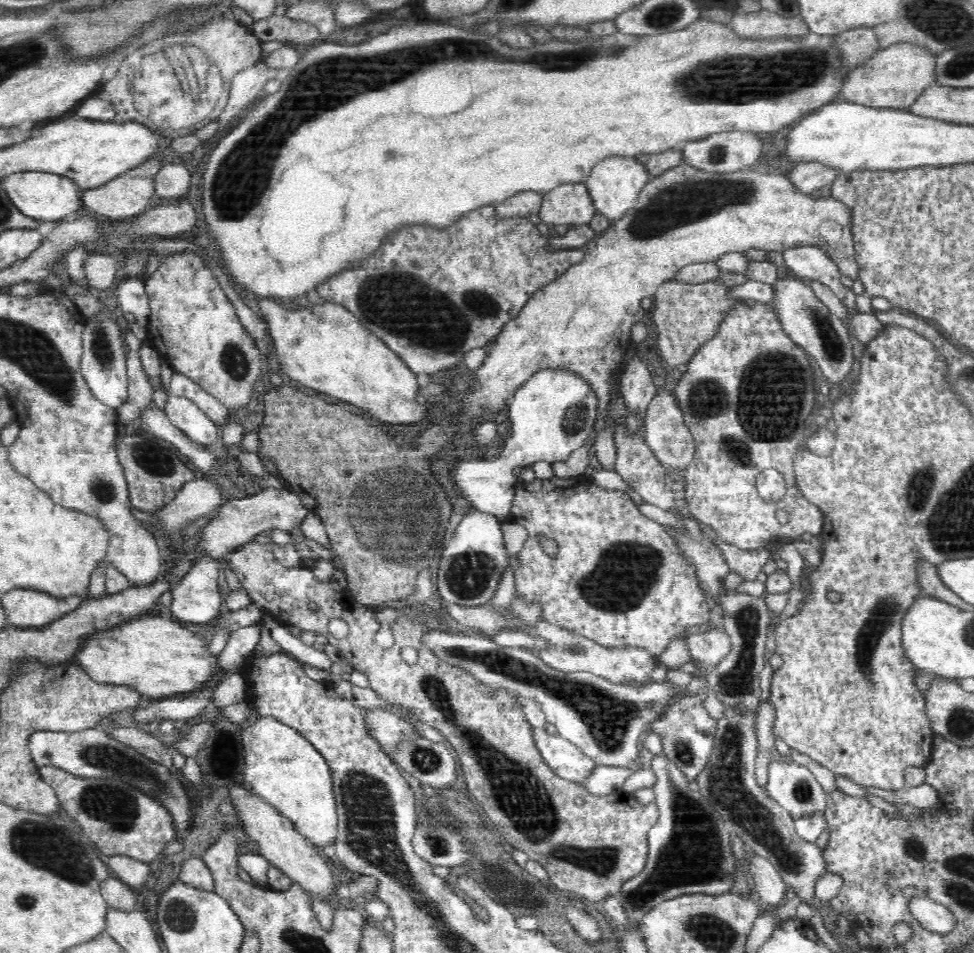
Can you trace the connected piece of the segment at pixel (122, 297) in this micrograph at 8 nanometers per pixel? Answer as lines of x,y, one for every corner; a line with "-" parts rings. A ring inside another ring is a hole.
127,277
117,282
109,292
112,299
118,302
119,312
130,313
136,317
136,323
147,329
150,319
150,306
145,283
141,278

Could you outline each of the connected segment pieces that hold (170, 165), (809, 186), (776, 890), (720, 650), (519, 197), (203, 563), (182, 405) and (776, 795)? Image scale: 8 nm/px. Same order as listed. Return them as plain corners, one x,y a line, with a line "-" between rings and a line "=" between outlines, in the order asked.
167,160
154,177
155,196
176,199
188,194
192,186
192,171
186,164
=
818,161
796,164
796,168
790,172
790,182
802,194
810,194
814,190
831,184
841,171
837,167
831,167
=
751,853
746,869
752,874
761,903
769,908
780,906
786,901
784,892
786,892
787,884
770,861
=
722,626
703,630
699,634
688,634
682,644
688,647
691,658
702,661
711,668
716,666
731,651
731,638
=
524,191
494,205
496,217
528,217
535,219
542,204
543,195
536,191
=
201,557
196,563
190,573
171,590
173,599
169,609
173,616
182,622
206,624
206,622
218,618
222,612
224,600
222,600
222,594
218,588
218,574
221,573
221,568
215,565
215,561
210,557
=
169,395
163,410
169,422
195,444
209,446
218,442
218,424
189,398
=
770,760
765,788
793,820
822,813
827,808
827,793
813,772
798,766
796,762

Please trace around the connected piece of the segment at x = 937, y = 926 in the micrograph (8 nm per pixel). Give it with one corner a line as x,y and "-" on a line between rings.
912,897
910,911
922,928
938,934
948,934
956,926
954,914
938,902

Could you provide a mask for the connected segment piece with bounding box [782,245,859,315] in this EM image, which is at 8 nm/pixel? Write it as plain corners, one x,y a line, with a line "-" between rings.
806,245
782,252
785,265
799,279
820,281
846,305
850,315
859,314
854,292
842,285
838,264
821,247

